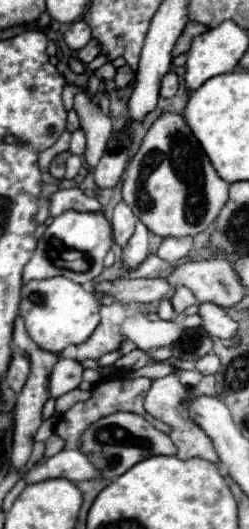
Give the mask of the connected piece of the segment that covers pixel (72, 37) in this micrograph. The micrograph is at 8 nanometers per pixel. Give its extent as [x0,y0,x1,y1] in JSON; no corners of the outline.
[64,21,92,51]

